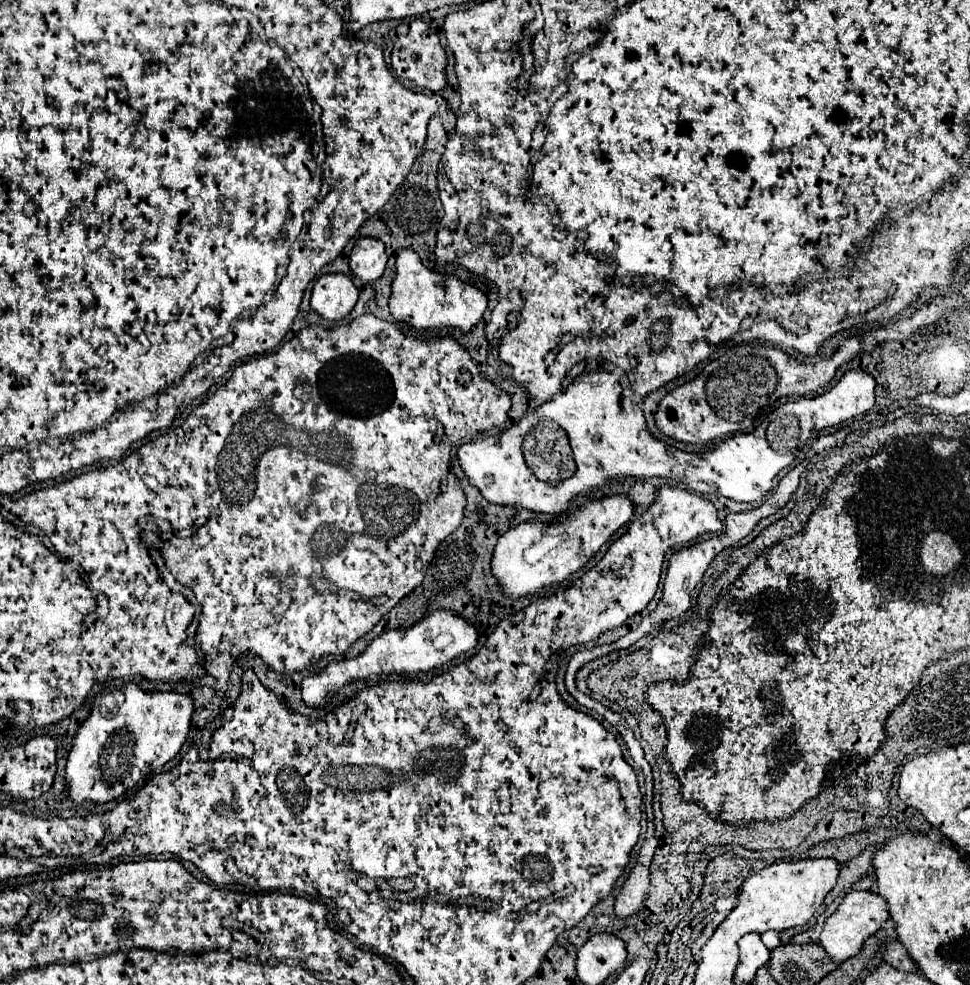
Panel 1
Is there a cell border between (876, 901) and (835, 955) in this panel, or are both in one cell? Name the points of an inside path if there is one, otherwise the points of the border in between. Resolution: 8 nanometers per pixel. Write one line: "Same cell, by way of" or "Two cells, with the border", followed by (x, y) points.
Same cell, by way of (851, 926)

